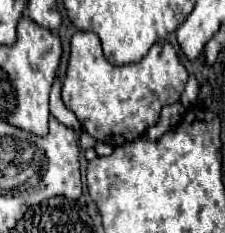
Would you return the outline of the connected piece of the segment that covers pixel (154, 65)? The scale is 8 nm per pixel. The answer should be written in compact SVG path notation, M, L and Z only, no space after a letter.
M77 31L71 39L71 55L67 77L63 81L63 101L77 115L83 131L111 147L139 139L151 125L159 121L163 105L179 101L187 69L183 67L175 47L157 41L149 53L129 65L111 65L101 51L101 41L91 31Z

